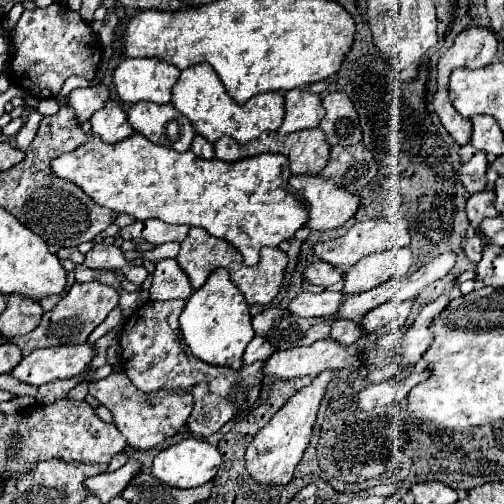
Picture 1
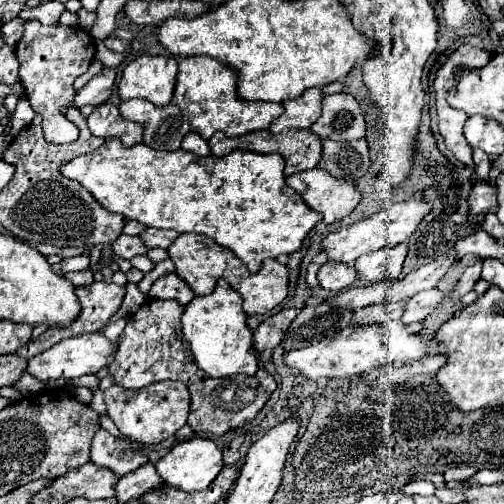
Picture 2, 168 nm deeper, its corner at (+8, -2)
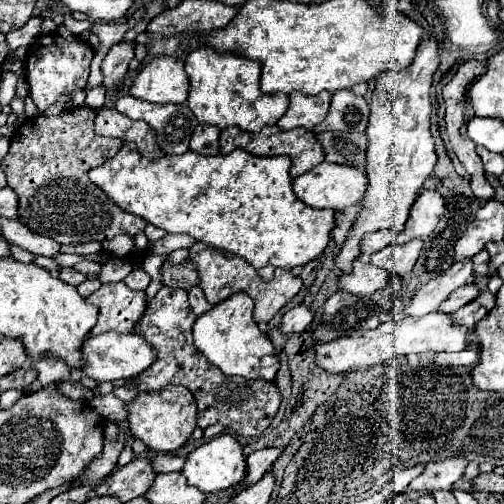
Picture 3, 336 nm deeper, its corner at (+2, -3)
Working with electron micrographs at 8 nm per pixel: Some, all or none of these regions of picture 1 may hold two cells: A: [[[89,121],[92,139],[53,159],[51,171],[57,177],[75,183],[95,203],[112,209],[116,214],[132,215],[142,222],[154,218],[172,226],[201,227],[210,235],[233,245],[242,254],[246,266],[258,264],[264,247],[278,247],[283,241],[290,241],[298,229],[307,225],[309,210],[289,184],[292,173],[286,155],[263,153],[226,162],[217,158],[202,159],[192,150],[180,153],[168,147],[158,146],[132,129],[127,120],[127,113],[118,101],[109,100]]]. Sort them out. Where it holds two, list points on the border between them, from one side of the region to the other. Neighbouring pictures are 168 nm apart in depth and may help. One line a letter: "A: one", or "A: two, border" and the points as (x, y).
A: two, border (135, 132), (123, 140), (112, 143), (106, 142), (95, 133), (92, 135)

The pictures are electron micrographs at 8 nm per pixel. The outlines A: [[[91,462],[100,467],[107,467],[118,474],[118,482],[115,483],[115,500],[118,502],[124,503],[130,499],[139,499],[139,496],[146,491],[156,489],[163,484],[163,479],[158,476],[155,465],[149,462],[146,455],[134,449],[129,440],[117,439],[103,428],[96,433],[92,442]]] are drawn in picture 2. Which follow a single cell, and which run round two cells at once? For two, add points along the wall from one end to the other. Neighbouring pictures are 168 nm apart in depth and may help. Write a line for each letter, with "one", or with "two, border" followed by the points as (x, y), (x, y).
A: two, border (148, 462), (133, 470), (119, 476)

